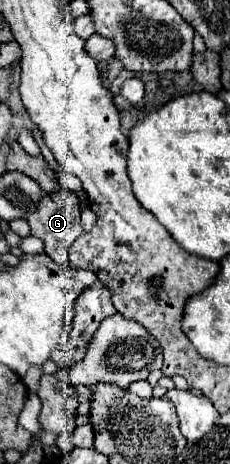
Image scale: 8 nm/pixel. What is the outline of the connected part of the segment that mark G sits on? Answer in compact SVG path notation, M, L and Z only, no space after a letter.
M59 188L59 192L55 194L45 194L39 202L39 208L37 212L33 212L29 218L27 218L29 226L31 226L31 236L37 236L43 240L45 248L47 248L47 256L51 256L57 264L69 264L69 254L67 254L67 248L71 246L71 242L75 238L79 238L83 234L83 228L81 228L81 206L79 206L79 200L77 196L71 192L71 190L63 190Z

